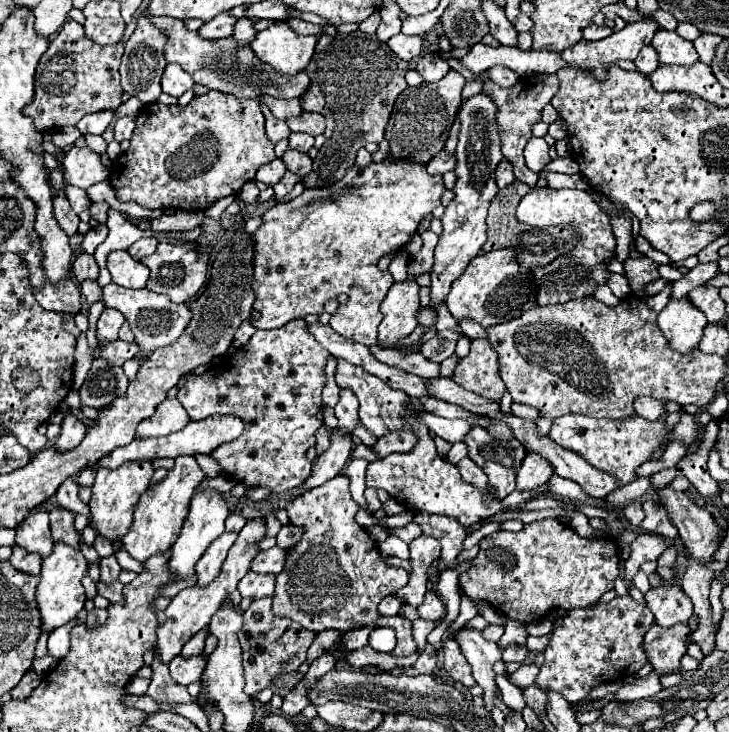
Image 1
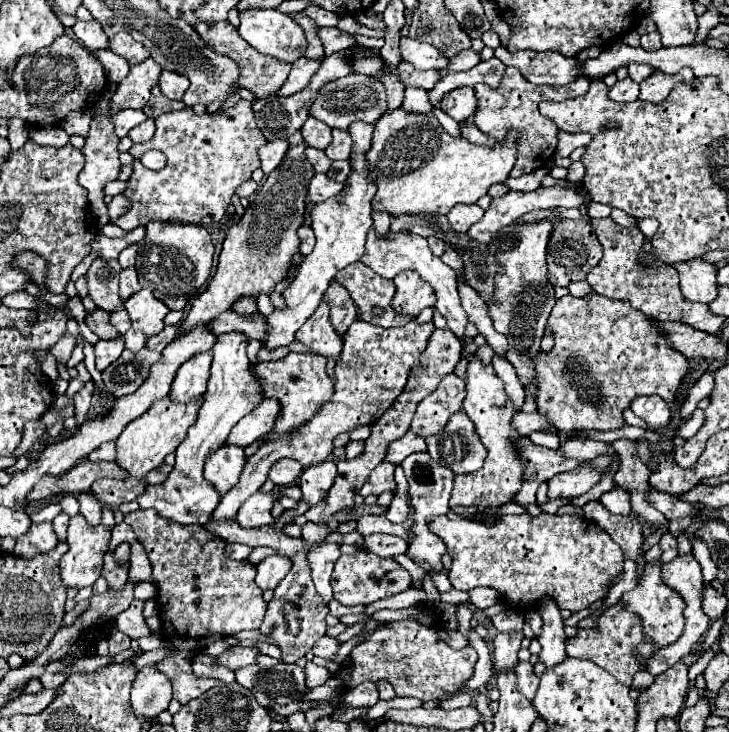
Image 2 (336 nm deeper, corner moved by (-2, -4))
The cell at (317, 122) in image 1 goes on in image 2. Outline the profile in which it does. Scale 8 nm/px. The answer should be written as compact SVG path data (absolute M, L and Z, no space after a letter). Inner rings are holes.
M333 130L333 140L327 146L325 154L331 160L347 160L351 156L351 136L343 130Z

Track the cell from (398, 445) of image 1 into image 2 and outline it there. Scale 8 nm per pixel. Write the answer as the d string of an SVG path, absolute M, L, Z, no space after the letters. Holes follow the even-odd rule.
M449 374L447 378L443 378L443 382L437 386L433 394L425 396L419 402L409 430L423 438L439 434L443 426L447 426L451 414L461 410L463 398L465 398L465 382L455 374Z

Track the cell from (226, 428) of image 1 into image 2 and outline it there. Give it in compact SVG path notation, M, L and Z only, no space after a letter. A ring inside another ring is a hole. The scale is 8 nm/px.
M265 398L251 414L243 416L237 426L233 426L227 442L235 446L249 446L253 440L257 440L261 434L269 432L279 416L279 402Z

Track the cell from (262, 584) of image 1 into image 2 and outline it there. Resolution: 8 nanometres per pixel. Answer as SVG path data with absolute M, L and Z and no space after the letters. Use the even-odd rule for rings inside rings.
M267 556L265 560L259 562L257 566L257 576L255 576L255 584L261 590L275 590L277 584L287 576L291 568L291 560L285 556Z

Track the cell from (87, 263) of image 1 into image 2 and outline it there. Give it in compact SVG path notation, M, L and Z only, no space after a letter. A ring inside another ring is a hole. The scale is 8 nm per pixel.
M95 308L93 312L87 312L85 324L87 324L99 338L103 338L103 340L119 336L119 332L109 324L109 312L105 312L105 310Z

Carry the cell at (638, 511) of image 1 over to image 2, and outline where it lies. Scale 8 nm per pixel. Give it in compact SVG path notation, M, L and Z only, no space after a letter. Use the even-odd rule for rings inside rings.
M613 488L613 490L605 492L599 500L607 510L611 510L611 514L619 514L619 516L629 516L631 514L631 502L629 502L629 492L627 490Z

